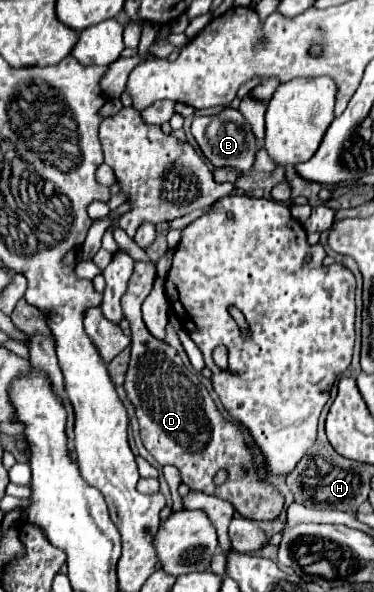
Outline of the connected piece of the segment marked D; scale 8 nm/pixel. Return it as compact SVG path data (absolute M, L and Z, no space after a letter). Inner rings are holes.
M136 262L134 274L128 282L128 290L122 298L124 316L132 328L132 360L126 374L126 394L136 406L136 416L140 424L140 436L146 450L164 466L172 464L180 470L182 482L192 490L204 494L214 494L228 500L236 512L250 520L274 520L284 510L284 496L278 488L264 482L256 472L254 454L244 442L242 428L218 412L212 396L200 378L190 372L178 352L152 338L142 320L142 302L150 294L156 280L154 262ZM218 470L228 472L228 480L220 486L214 484Z

